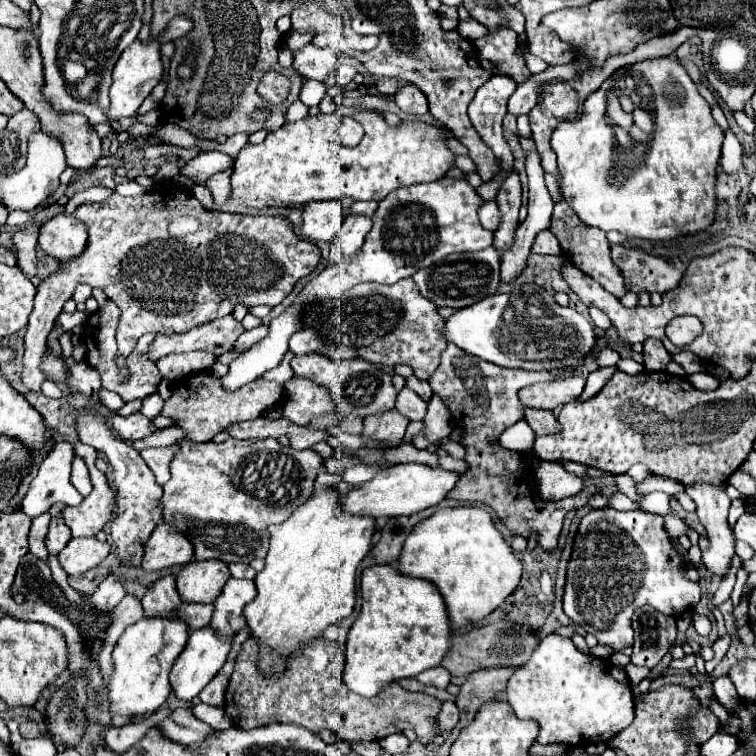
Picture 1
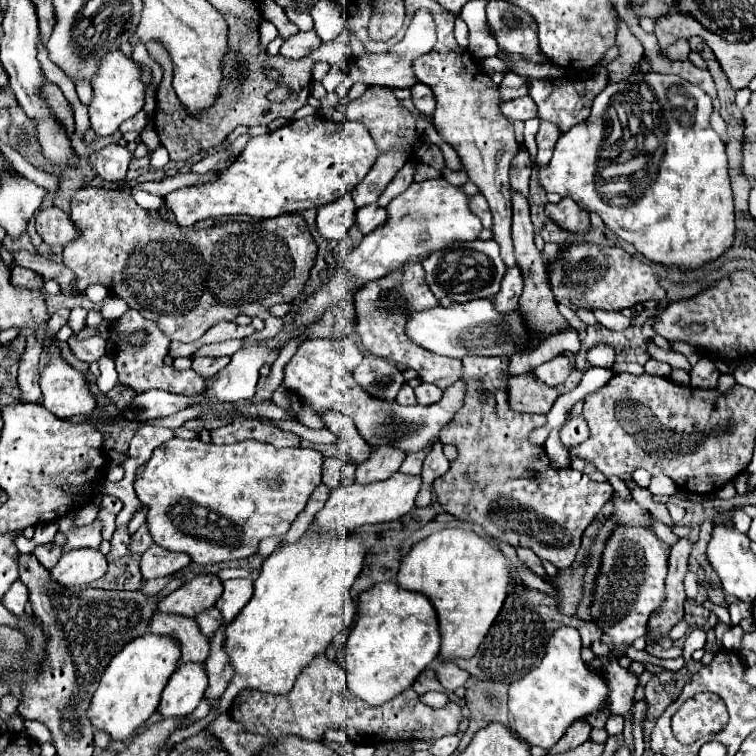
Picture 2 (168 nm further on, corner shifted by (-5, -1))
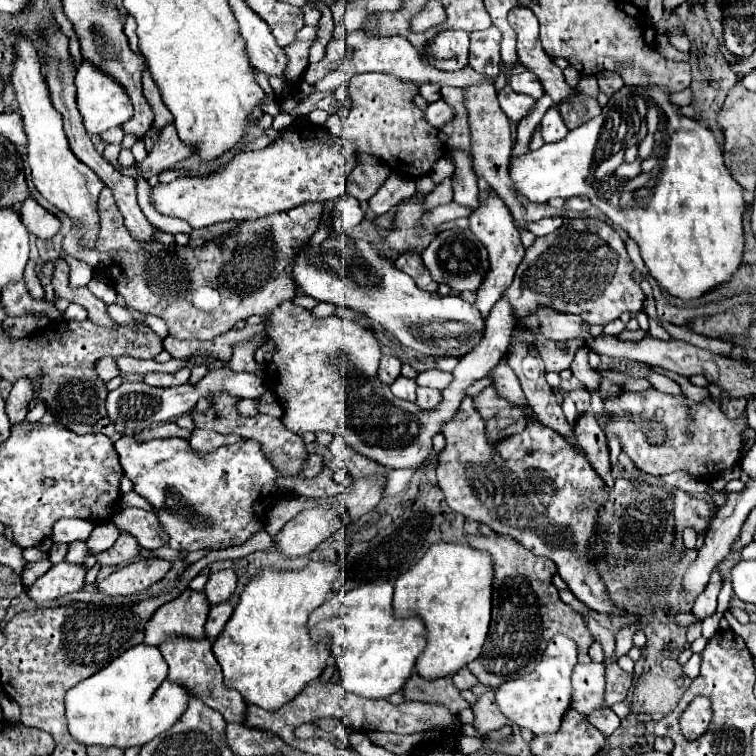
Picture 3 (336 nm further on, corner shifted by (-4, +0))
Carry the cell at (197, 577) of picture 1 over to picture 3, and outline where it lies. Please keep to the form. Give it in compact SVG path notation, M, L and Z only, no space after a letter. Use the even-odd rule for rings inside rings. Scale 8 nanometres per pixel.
M184 590L178 598L162 604L146 624L144 644L160 646L168 636L202 638L210 602L204 592Z

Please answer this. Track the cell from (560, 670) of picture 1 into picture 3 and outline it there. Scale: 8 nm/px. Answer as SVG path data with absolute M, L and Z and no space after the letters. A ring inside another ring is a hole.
M556 634L548 642L548 648L542 654L542 660L530 674L522 676L518 680L510 680L496 690L496 702L502 710L502 714L508 720L512 720L514 724L518 724L520 728L528 728L534 736L556 734L566 710L572 704L570 674L572 674L572 668L576 666L576 662L578 662L576 642L572 638L568 638L566 634Z

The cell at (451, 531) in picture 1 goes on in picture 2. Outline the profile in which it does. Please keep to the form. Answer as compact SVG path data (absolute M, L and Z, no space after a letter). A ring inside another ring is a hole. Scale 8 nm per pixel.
M443 529L419 541L403 559L397 585L427 595L439 621L439 661L469 659L477 653L491 623L495 621L511 585L509 561L489 541L473 531Z

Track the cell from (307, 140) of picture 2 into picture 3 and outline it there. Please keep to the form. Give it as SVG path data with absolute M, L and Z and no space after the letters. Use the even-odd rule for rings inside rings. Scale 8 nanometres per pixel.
M302 120L282 130L280 136L276 136L266 148L236 154L230 162L220 166L210 176L184 176L170 184L160 184L152 188L152 198L158 212L162 212L164 216L186 220L192 228L204 228L216 222L230 220L244 222L252 218L264 218L268 214L284 212L308 202L328 202L340 198L346 192L346 184L352 170L356 168L356 156L358 156L356 144L328 132L324 126Z

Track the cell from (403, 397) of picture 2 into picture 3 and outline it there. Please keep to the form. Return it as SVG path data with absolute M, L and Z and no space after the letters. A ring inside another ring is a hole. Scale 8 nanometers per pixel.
M398 376L398 380L396 380L390 388L392 388L392 394L394 394L396 398L410 400L410 402L414 402L414 400L416 400L416 382L414 382L414 380L410 380L410 378Z

